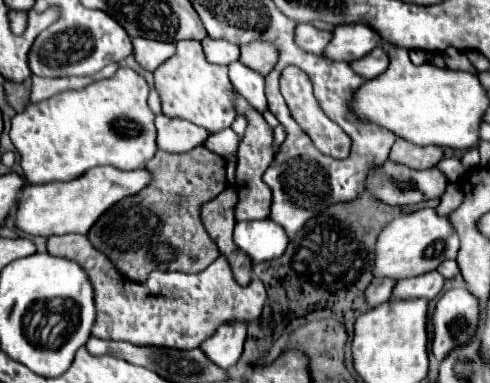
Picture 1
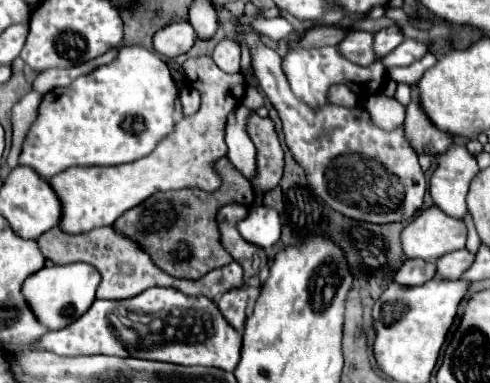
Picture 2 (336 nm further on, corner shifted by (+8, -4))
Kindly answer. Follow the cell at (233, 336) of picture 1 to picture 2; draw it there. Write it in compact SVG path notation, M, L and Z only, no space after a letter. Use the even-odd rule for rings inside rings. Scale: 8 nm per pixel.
M242 287L224 293L224 295L216 301L216 305L218 305L220 313L224 315L224 319L226 319L238 333L242 333L242 329L244 329L246 303L248 303L248 295L246 295L246 291L244 291Z

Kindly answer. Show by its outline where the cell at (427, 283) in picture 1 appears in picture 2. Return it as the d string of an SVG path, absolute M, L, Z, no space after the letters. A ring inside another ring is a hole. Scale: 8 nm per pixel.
M466 249L452 251L436 261L436 277L444 279L460 279L460 275L472 265L474 255L470 255Z

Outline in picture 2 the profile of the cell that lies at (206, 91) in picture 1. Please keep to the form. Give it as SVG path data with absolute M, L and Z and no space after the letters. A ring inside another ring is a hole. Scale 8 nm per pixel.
M208 55L186 59L182 69L186 79L202 97L198 113L178 121L172 133L168 133L168 137L164 137L144 159L116 167L70 167L54 175L50 183L62 203L60 229L64 229L66 233L86 233L96 227L112 225L124 211L140 205L156 191L184 187L200 187L204 191L218 189L220 177L216 175L212 165L216 159L226 155L226 117L244 97L246 79L242 73L224 73Z

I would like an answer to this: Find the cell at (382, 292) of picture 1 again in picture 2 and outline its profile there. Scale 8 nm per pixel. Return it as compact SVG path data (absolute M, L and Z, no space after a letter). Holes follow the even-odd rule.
M410 259L406 261L394 275L394 283L404 285L404 287L414 287L414 285L424 285L436 275L436 265L420 259Z

